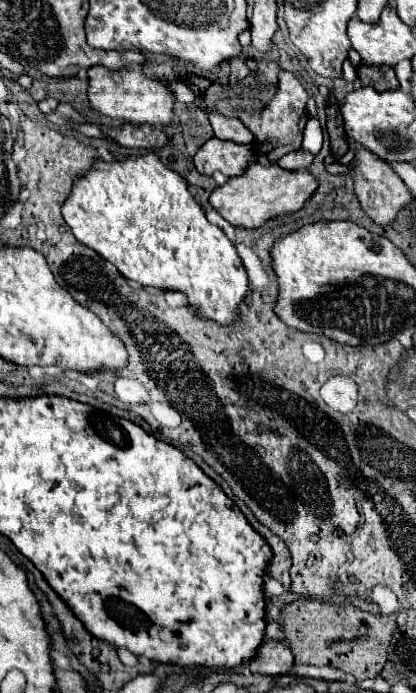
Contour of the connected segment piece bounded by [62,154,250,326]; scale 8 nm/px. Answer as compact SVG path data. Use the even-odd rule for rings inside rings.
M146 154L146 156L136 156L136 158L126 158L126 160L118 160L118 162L104 162L104 160L98 160L94 164L94 168L84 176L80 178L74 188L72 188L72 194L68 196L68 200L64 202L62 206L62 216L66 220L66 224L72 228L74 236L78 242L82 242L84 246L92 248L94 252L98 252L102 258L106 258L108 262L112 262L128 280L132 282L138 282L142 286L152 286L152 288L160 288L160 290L174 290L174 292L182 292L186 298L188 298L188 308L194 312L194 316L202 318L202 320L214 320L218 326L234 326L238 320L240 320L240 306L242 302L246 300L246 294L250 290L250 282L248 282L248 274L246 274L246 268L242 266L242 260L234 248L234 244L226 238L226 234L210 224L204 216L204 210L200 208L200 204L192 198L192 194L188 192L186 188L186 180L176 174L174 170L166 168L156 154Z

